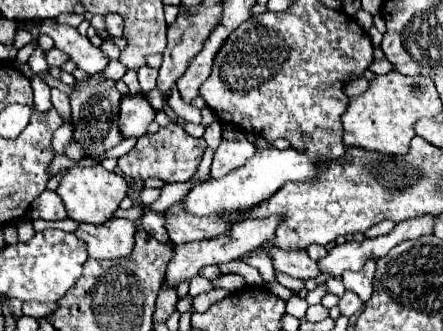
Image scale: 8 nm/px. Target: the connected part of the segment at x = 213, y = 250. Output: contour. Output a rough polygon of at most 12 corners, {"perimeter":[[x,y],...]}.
{"perimeter":[[281,215],[235,223],[231,233],[177,245],[165,283],[227,263],[275,237]]}

